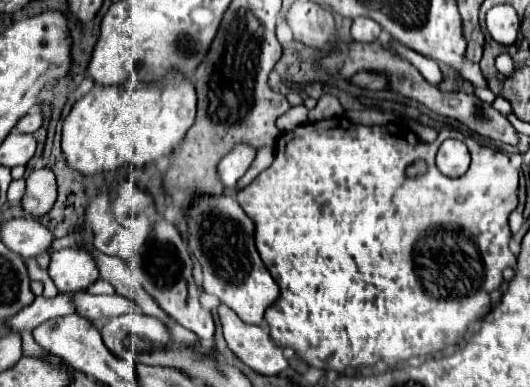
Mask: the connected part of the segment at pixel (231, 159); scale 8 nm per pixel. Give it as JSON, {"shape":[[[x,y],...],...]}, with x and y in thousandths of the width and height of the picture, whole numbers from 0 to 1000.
{"shape":[[[466,372],[443,377],[425,403],[425,413],[413,419],[413,460],[421,465],[421,475],[428,486],[440,486],[470,439],[477,408],[481,408],[481,388],[474,377],[466,377]]]}

